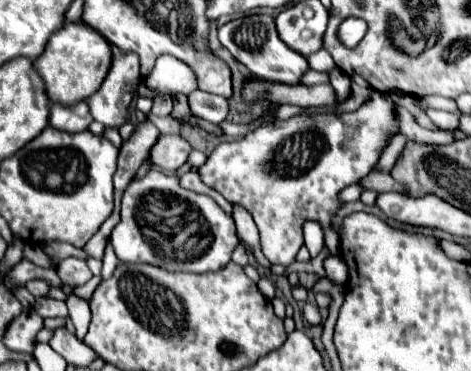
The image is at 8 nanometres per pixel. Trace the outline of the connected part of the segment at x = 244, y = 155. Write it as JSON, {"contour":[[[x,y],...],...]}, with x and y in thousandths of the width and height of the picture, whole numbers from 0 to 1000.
{"contour":[[[792,248],[788,275],[771,280],[749,307],[673,307],[673,313],[626,313],[614,323],[584,323],[567,340],[554,340],[529,356],[512,377],[469,383],[444,420],[439,437],[423,453],[423,474],[431,496],[473,523],[473,534],[495,550],[520,561],[546,615],[550,652],[563,695],[575,712],[614,717],[626,701],[626,685],[643,663],[643,604],[652,593],[669,593],[682,604],[690,625],[690,663],[703,685],[720,685],[720,631],[703,609],[703,588],[728,555],[720,539],[720,518],[766,480],[775,480],[800,442],[809,404],[822,388],[822,361],[843,361],[843,318],[834,307],[834,270],[826,253]]]}

